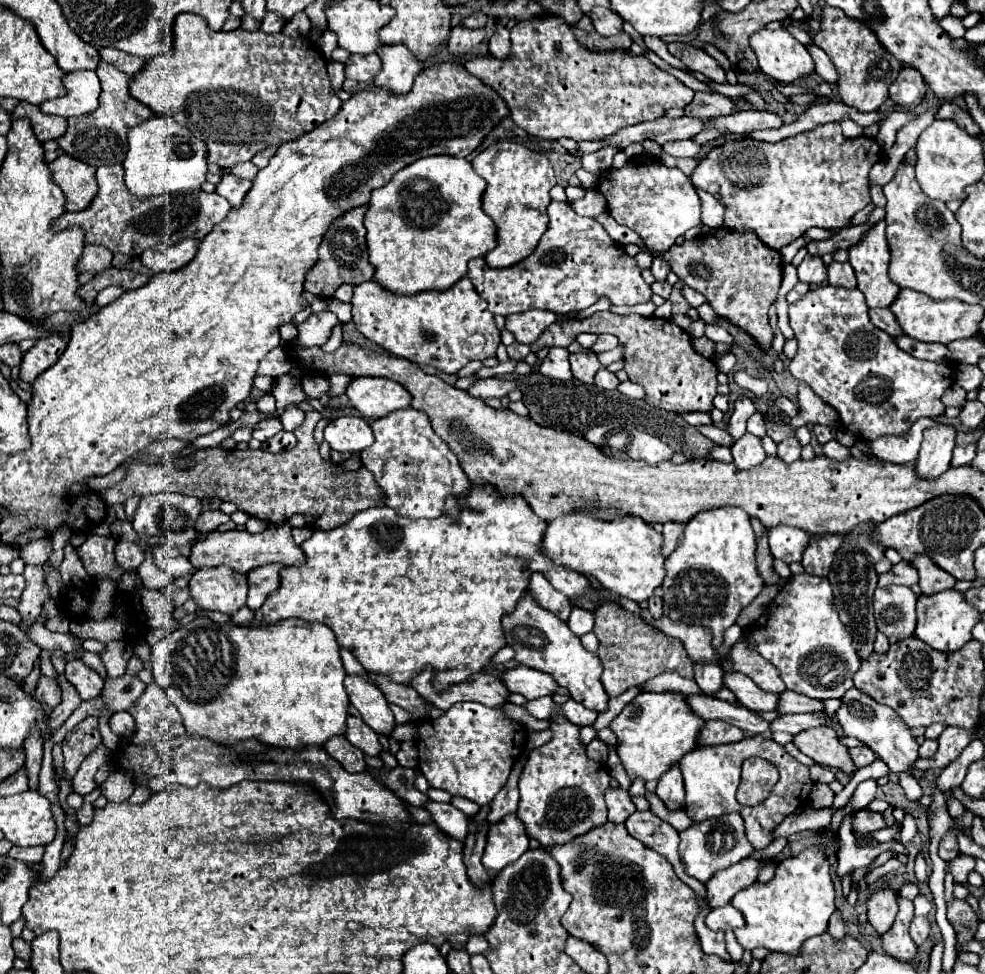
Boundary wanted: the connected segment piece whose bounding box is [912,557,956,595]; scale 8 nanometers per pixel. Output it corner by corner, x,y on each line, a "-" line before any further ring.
914,557
912,565
918,569
920,575
920,589
926,595
944,591
944,589
952,589
956,579
948,573
944,573
944,569
940,569
934,561
928,561
928,557

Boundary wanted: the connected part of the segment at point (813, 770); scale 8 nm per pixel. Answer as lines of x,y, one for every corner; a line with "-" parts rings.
814,763
814,765
810,767
810,777
812,777
814,781
823,784
830,784
832,781
836,781
834,773
832,773
830,769
826,769
824,765
818,765
818,763

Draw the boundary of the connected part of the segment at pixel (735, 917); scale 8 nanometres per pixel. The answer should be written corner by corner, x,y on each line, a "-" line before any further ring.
732,905
712,909
710,915
706,917
706,925
712,931
728,931
736,927
744,927
744,917
740,911
736,911

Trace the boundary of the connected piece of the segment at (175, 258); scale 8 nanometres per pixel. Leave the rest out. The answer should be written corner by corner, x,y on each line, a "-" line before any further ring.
184,239
173,245
159,243
146,249
140,255
140,259
142,259
142,265
152,269
154,273
176,271
194,259
194,255
198,251
198,243
200,243
198,239

